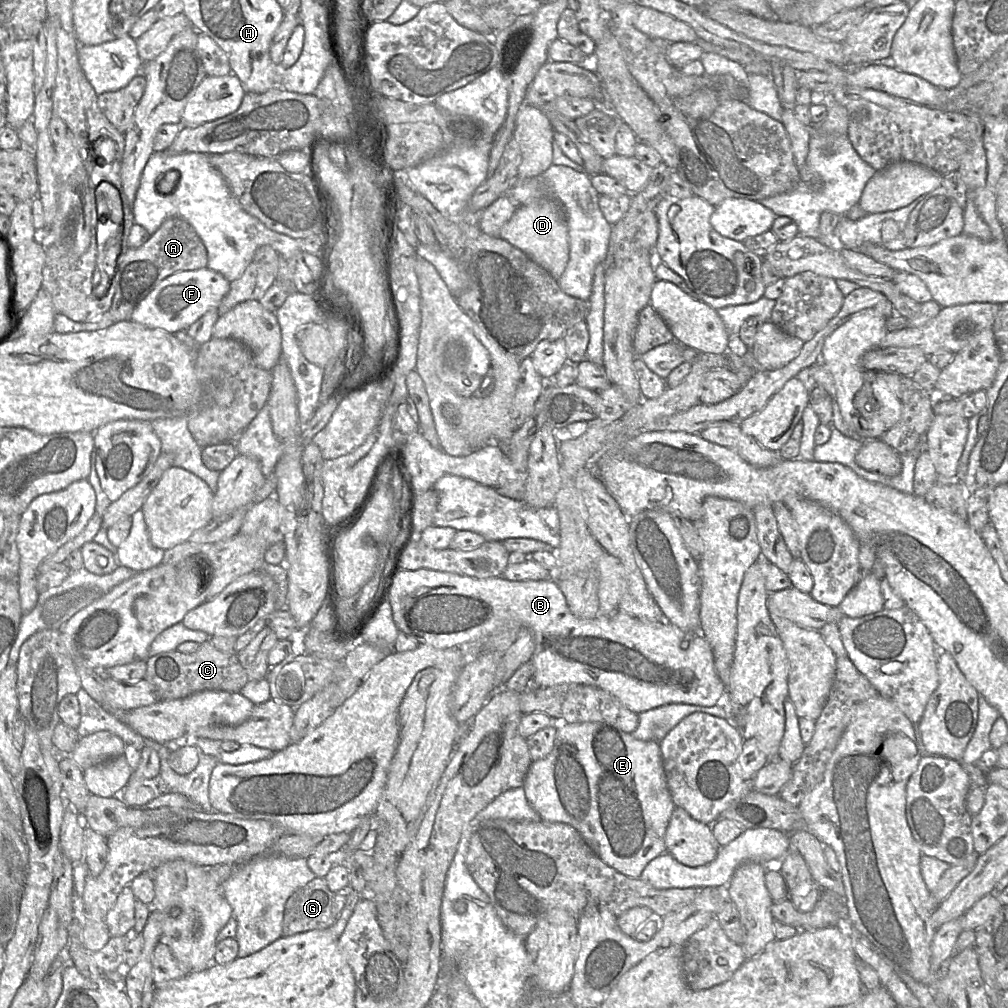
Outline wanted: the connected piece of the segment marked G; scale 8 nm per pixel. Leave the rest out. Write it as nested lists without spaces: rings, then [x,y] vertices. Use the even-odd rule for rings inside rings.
[[[319,877],[297,889],[285,904],[282,937],[331,927],[337,920],[333,914],[334,897],[335,893],[329,889],[326,881]]]

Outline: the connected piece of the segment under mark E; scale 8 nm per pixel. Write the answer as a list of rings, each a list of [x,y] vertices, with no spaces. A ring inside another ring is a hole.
[[[604,722],[563,723],[557,728],[554,746],[551,752],[542,759],[532,761],[523,787],[527,800],[542,820],[561,822],[572,826],[580,833],[583,839],[604,863],[628,877],[639,878],[651,860],[667,851],[665,834],[675,804],[673,803],[665,777],[660,743],[655,740],[638,740],[633,737],[632,733],[626,733]]]

